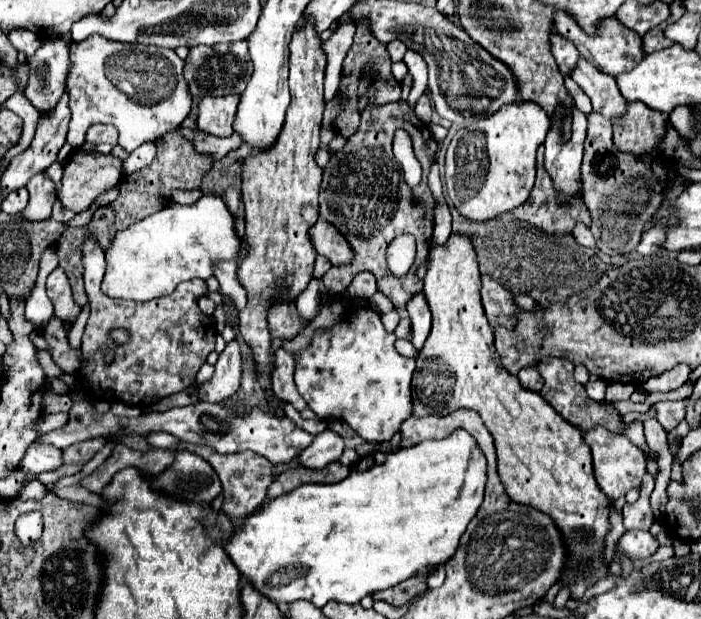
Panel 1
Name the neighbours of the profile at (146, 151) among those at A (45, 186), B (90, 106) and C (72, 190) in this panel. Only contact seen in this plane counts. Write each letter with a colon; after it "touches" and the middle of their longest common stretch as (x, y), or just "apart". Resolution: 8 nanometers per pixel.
A: apart
B: touches (142, 144)
C: touches (121, 168)

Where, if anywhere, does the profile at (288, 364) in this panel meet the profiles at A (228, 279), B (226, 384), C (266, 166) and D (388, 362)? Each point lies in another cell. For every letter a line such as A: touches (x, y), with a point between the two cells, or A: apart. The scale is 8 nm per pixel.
A: apart
B: apart
C: touches (270, 381)
D: touches (294, 382)

